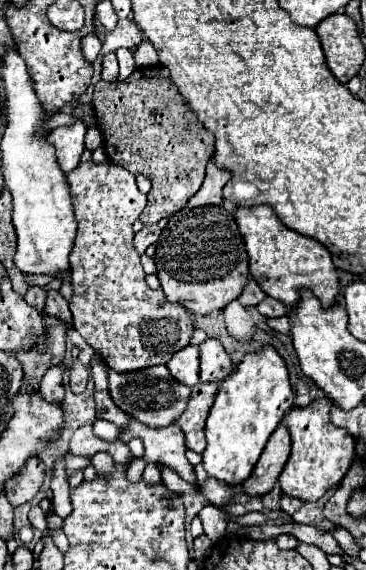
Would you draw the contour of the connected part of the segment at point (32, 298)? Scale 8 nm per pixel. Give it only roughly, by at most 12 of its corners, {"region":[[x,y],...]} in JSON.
{"region":[[29,286],[23,296],[43,312],[45,290],[41,286]]}

